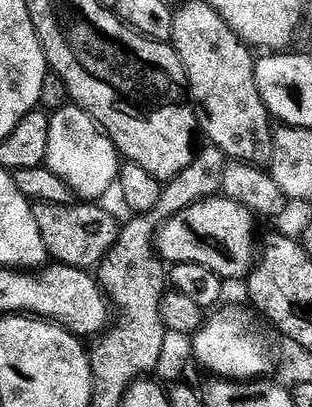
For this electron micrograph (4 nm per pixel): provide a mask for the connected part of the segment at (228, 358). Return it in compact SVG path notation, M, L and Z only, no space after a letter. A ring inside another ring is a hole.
M231 306L212 313L205 325L194 335L193 353L198 362L207 370L215 373L216 377L228 381L256 381L270 377L275 368L281 364L281 342L276 333L268 326L263 318L250 307Z

